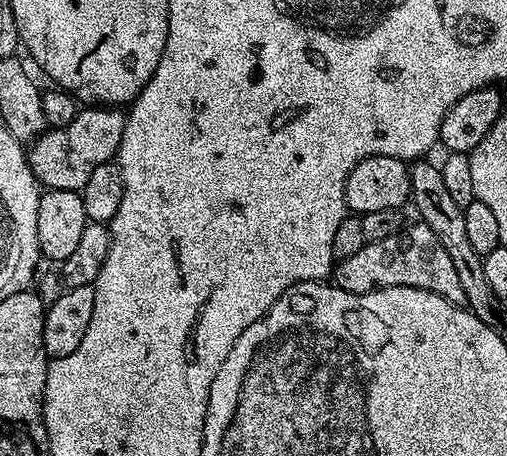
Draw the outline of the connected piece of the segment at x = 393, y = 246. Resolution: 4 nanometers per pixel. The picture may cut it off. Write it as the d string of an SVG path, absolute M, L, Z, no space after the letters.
M414 221L411 227L403 226L392 237L384 237L384 241L368 241L352 257L337 260L332 268L332 283L357 295L377 291L379 287L415 287L436 293L450 303L462 305L466 301L460 277L448 258L448 249L436 241L436 233L421 221Z

